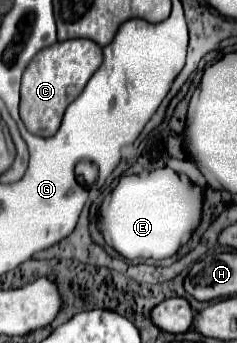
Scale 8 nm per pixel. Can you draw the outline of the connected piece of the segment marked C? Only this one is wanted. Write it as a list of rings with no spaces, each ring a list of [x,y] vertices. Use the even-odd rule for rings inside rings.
[[[65,40],[41,50],[27,66],[21,82],[21,120],[31,134],[53,136],[63,120],[65,108],[83,92],[89,78],[103,62],[101,46],[93,40]]]

